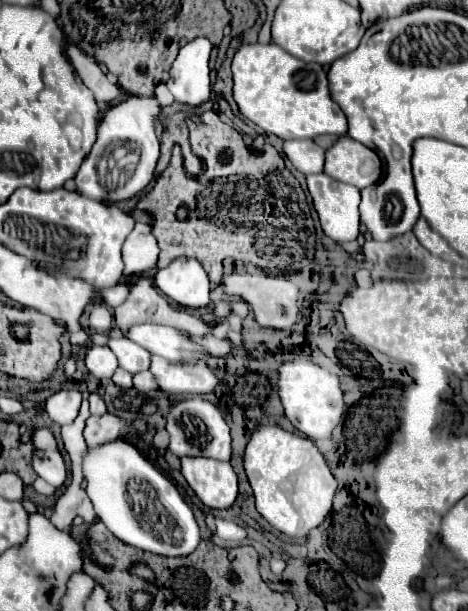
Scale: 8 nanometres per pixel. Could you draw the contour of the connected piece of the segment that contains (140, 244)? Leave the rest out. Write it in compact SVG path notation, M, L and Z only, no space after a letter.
M135 224L133 232L127 236L123 244L123 262L125 274L143 274L157 266L159 246L151 234L151 226Z

